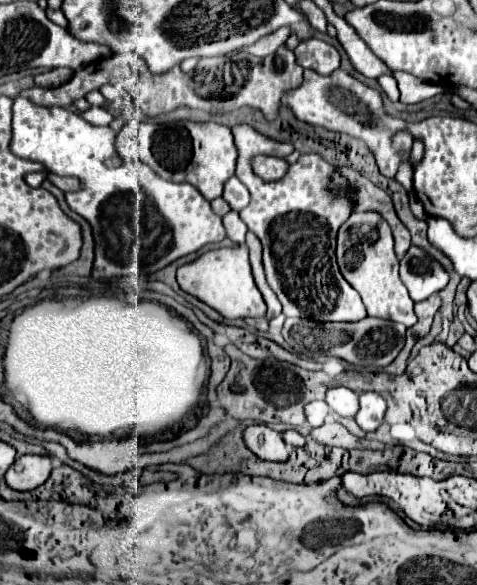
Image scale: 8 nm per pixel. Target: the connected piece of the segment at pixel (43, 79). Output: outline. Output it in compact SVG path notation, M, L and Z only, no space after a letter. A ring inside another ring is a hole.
M56 68L56 70L48 70L44 74L38 74L34 78L34 82L38 86L60 86L64 82L68 82L72 78L72 70L68 68Z

